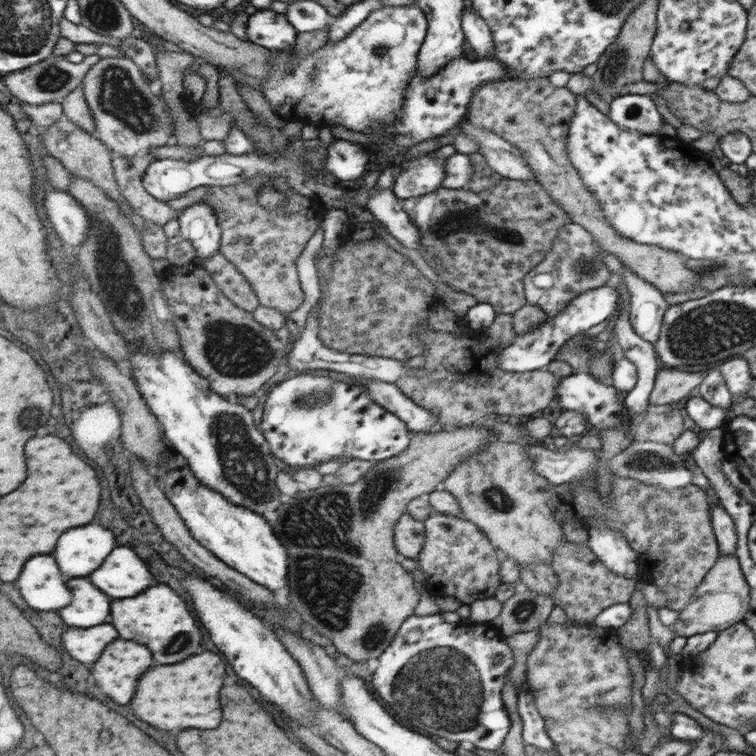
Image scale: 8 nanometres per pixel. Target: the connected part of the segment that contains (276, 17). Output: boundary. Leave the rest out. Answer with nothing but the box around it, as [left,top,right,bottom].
[246,9,300,50]

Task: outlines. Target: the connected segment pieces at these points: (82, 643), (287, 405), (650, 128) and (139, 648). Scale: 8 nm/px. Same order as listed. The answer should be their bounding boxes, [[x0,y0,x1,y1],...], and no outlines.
[[62,624,120,664],[260,372,412,467],[608,94,664,134],[94,640,154,704]]

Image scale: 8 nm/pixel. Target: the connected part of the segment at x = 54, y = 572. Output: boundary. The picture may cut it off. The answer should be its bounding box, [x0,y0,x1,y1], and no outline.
[15,556,74,610]

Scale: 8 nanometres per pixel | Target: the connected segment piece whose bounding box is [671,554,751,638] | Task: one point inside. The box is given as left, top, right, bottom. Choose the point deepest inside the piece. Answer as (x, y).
(722, 600)

